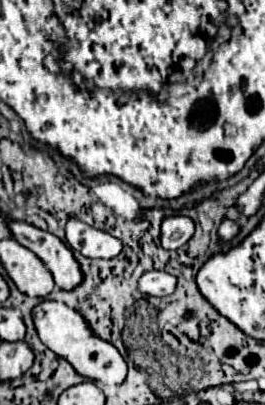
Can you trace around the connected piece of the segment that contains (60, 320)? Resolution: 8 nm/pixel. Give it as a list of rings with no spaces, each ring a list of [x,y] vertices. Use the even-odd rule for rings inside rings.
[[[42,300],[40,304],[36,304],[32,308],[32,320],[34,320],[40,340],[54,354],[58,354],[60,358],[66,358],[78,374],[82,374],[84,378],[90,378],[102,386],[116,386],[116,384],[124,382],[124,378],[126,378],[124,358],[112,344],[92,336],[92,330],[88,328],[86,320],[76,310],[68,308],[64,302]]]

